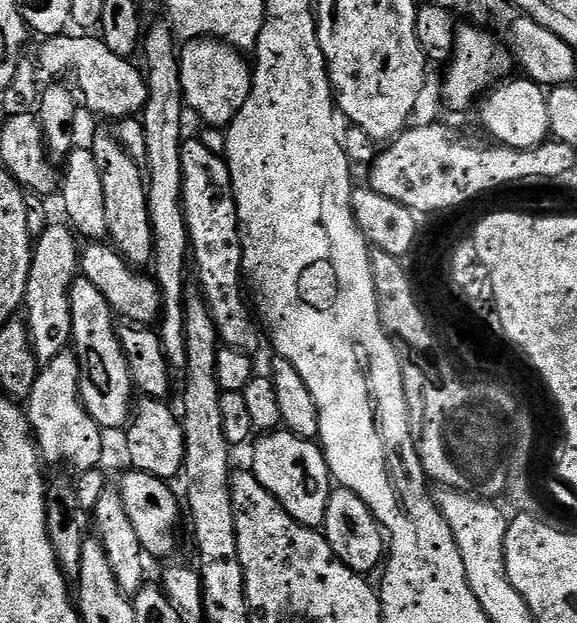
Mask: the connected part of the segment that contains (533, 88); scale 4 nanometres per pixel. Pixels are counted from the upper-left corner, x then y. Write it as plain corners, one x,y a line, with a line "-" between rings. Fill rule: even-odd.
527,77
509,78
493,86
483,96
480,107
480,119
484,127
493,135
497,144
513,147
516,151
525,151
538,147
550,139
550,109
545,88
533,83
-
484,103
484,104
483,104

